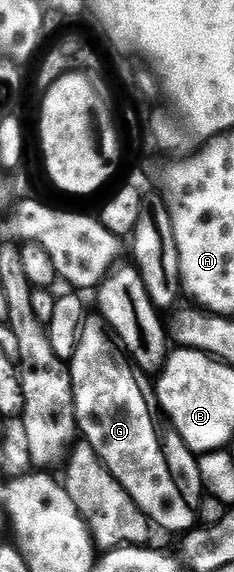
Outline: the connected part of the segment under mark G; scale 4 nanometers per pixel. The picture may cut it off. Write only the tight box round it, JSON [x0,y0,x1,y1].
[70,314,198,534]

